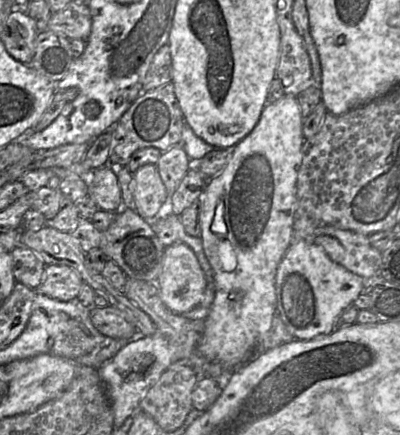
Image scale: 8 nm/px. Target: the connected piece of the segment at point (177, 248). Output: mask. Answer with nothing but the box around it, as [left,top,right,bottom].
[156,243,206,315]

